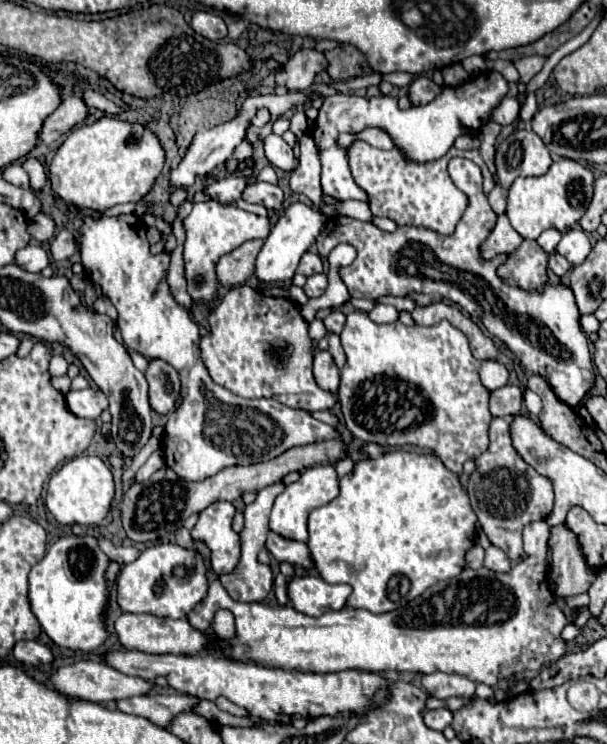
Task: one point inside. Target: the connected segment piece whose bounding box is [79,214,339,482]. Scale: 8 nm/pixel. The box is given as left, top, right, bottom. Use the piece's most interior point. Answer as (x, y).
(213, 428)

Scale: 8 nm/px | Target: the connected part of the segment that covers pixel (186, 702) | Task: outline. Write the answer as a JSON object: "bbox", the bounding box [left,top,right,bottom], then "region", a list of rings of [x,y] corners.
{"bbox":[117,694,199,728],"region":[[[157,694],[157,696],[133,696],[119,700],[117,706],[125,714],[135,714],[151,720],[159,728],[169,728],[171,720],[181,714],[193,710],[199,704],[199,698],[187,694]]]}

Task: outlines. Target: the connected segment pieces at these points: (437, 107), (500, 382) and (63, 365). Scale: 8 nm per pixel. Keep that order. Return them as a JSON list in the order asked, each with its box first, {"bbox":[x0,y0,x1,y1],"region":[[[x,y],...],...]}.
[{"bbox":[311,70,509,200],"region":[[[495,70],[487,74],[479,74],[471,80],[467,80],[461,86],[445,86],[443,92],[431,100],[429,104],[411,106],[407,110],[401,110],[397,106],[395,96],[353,96],[353,94],[335,94],[327,96],[323,100],[323,106],[319,110],[319,116],[315,120],[315,126],[311,130],[315,144],[319,148],[321,158],[321,186],[327,196],[333,196],[335,200],[365,200],[367,194],[355,184],[355,180],[347,180],[347,152],[335,146],[335,138],[341,132],[361,132],[369,126],[379,126],[387,130],[397,148],[401,148],[407,158],[417,162],[429,162],[441,158],[453,142],[463,134],[477,134],[479,126],[491,122],[493,110],[501,104],[501,100],[509,92],[509,82]]]},{"bbox":[481,360,509,390],"region":[[[487,360],[481,364],[481,382],[487,390],[497,390],[509,382],[509,370],[497,360]]]},{"bbox":[49,356,67,376],"region":[[[53,356],[49,362],[49,374],[51,376],[65,376],[67,374],[67,362],[63,356]]]}]

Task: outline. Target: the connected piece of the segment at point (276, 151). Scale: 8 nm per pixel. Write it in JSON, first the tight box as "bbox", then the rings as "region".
{"bbox":[265,134,299,172],"region":[[[269,134],[265,138],[265,156],[273,166],[287,172],[293,172],[299,166],[299,160],[293,154],[293,148],[277,134]]]}

